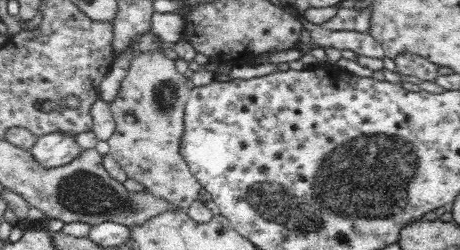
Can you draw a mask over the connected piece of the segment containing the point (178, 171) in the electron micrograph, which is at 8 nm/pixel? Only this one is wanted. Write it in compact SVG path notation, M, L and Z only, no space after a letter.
M139 51L129 63L119 97L109 105L116 123L115 133L108 139L110 154L125 170L128 178L143 183L155 197L166 199L183 209L202 198L199 194L201 184L187 167L180 150L184 109L190 94L191 85L187 85L187 79L175 68L175 60L169 59L161 51Z

